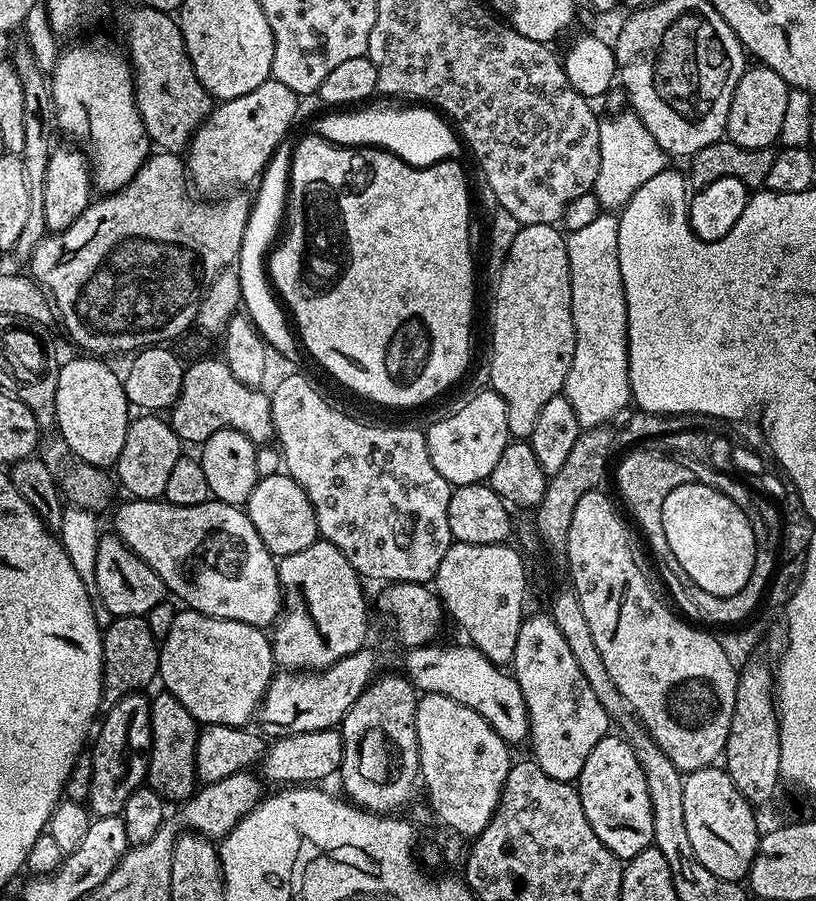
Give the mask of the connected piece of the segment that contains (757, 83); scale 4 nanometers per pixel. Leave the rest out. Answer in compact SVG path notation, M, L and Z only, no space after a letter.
M745 67L730 98L727 139L743 148L770 148L779 141L782 118L786 115L789 87L773 68Z

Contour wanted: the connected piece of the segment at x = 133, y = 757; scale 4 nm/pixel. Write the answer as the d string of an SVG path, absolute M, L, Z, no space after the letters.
M138 691L123 696L107 709L108 713L107 711L103 713L104 721L103 716L99 721L98 731L90 744L94 778L90 778L90 794L86 801L93 817L121 815L126 806L126 798L130 798L130 794L134 794L134 790L145 783L148 774L148 751L152 745L150 734L152 701L144 695L143 691Z

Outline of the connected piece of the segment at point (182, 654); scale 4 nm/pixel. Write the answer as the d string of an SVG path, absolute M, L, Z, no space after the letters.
M191 610L177 611L174 624L170 626L170 634L162 637L160 644L159 683L201 725L228 724L231 728L247 725L248 719L257 715L264 695L268 693L268 683L274 675L272 658L272 642L269 633L263 628L255 628L246 622L234 622L207 616Z

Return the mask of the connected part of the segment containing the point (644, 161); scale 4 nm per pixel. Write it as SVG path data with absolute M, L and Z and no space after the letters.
M623 110L600 120L599 172L593 195L601 207L614 212L624 207L644 182L667 169L670 158L647 130L645 123L631 110Z

